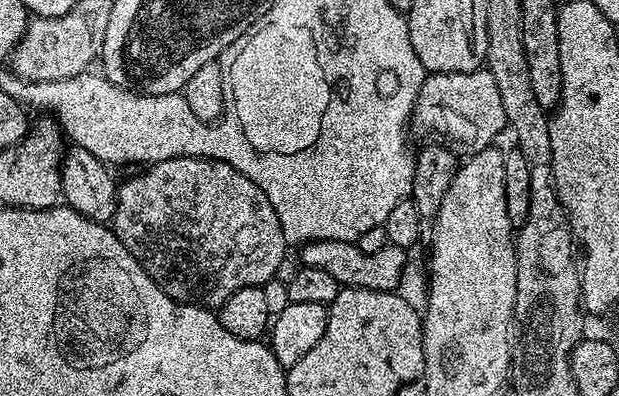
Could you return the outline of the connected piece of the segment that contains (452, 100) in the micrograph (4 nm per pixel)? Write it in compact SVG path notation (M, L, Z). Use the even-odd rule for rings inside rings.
M486 69L471 71L470 73L431 73L424 78L417 98L419 123L431 131L440 131L452 144L464 143L468 152L484 151L486 147L496 142L502 131L507 127L505 105L501 105L501 93L497 93L497 81L493 81L493 73Z

